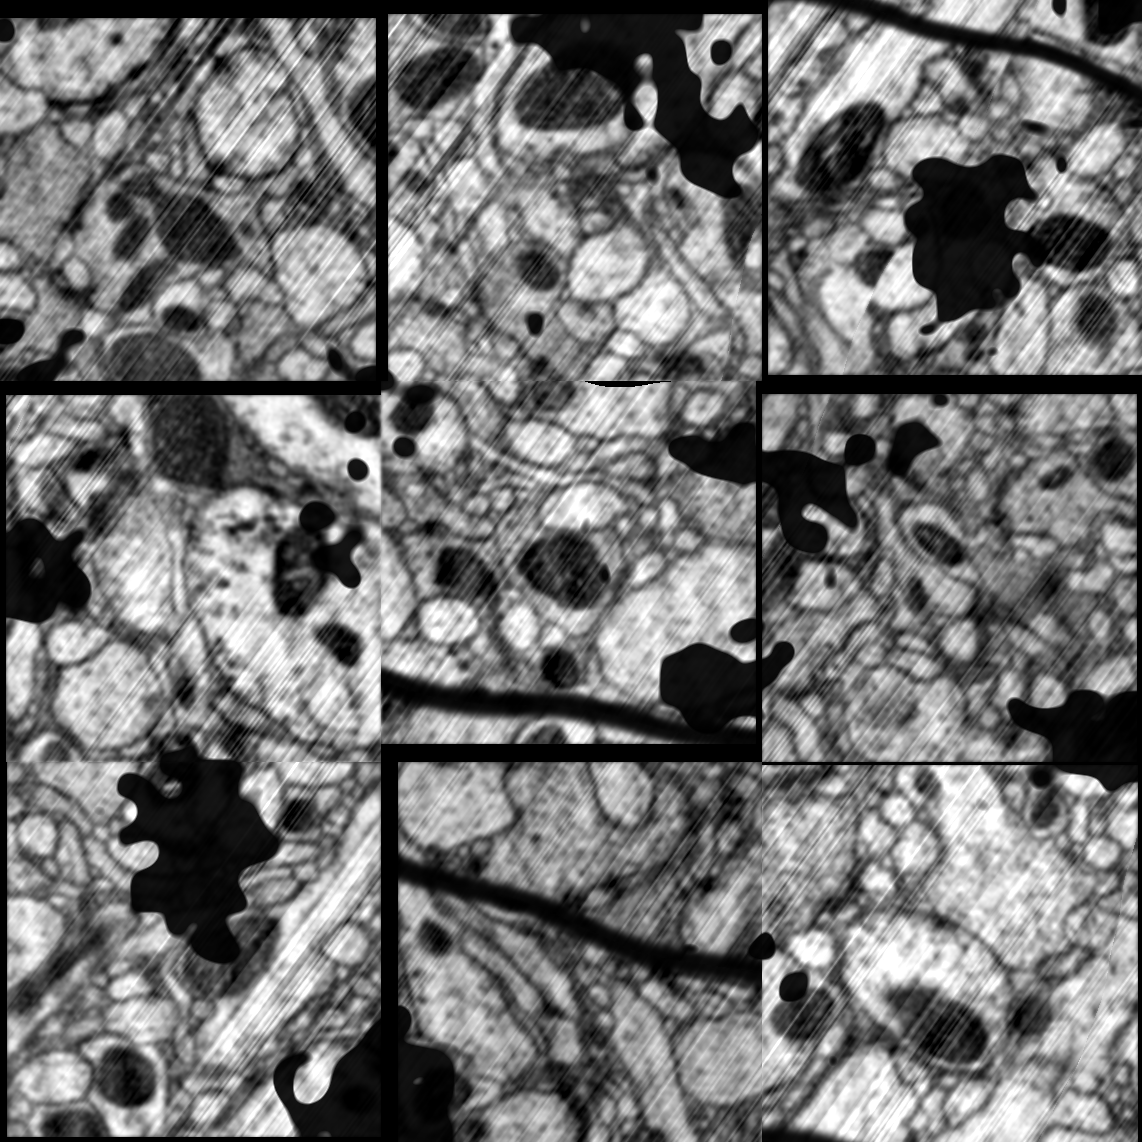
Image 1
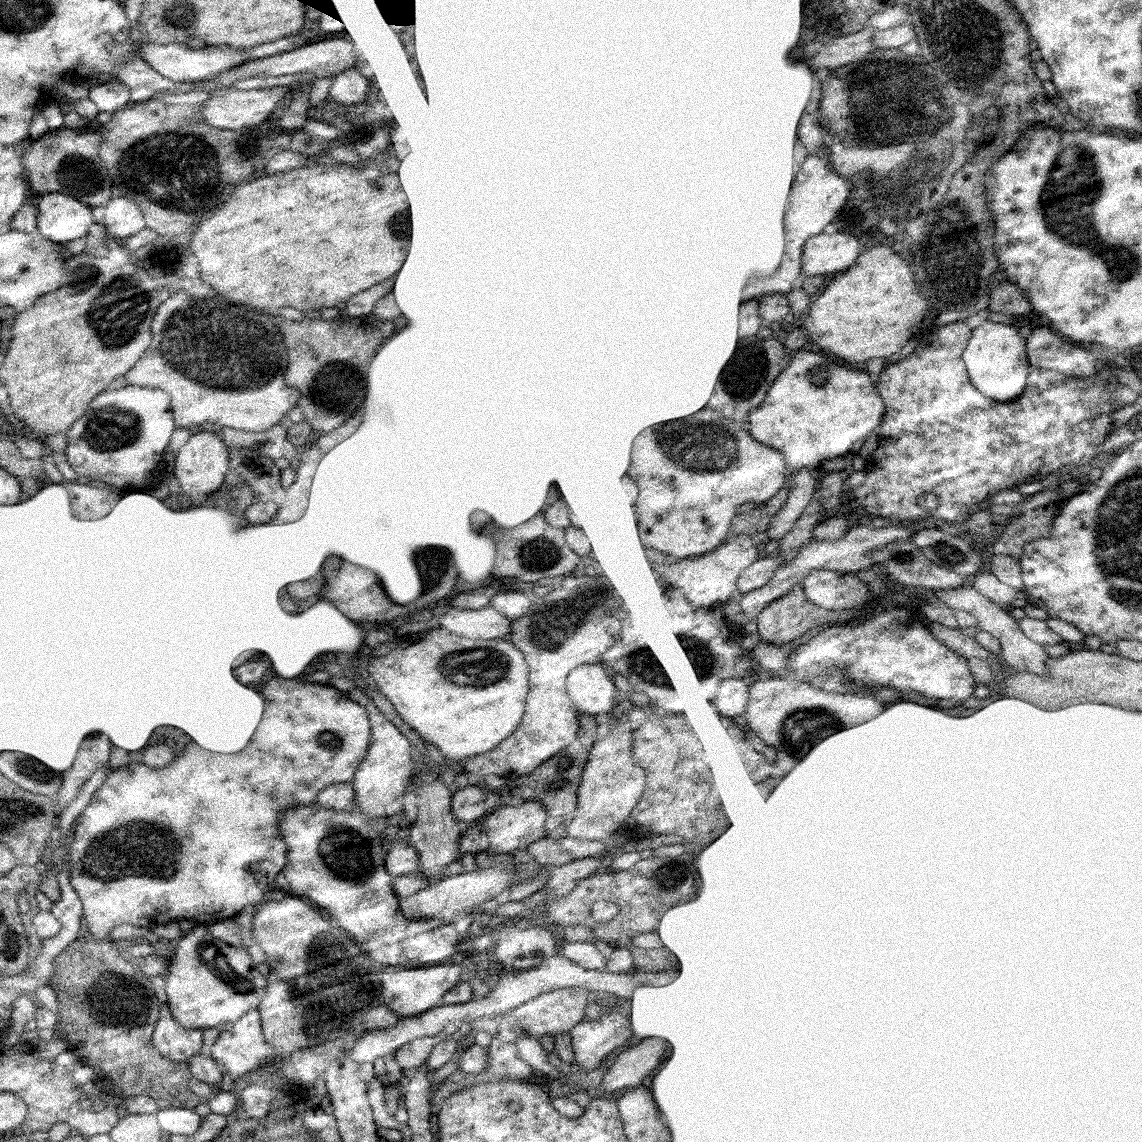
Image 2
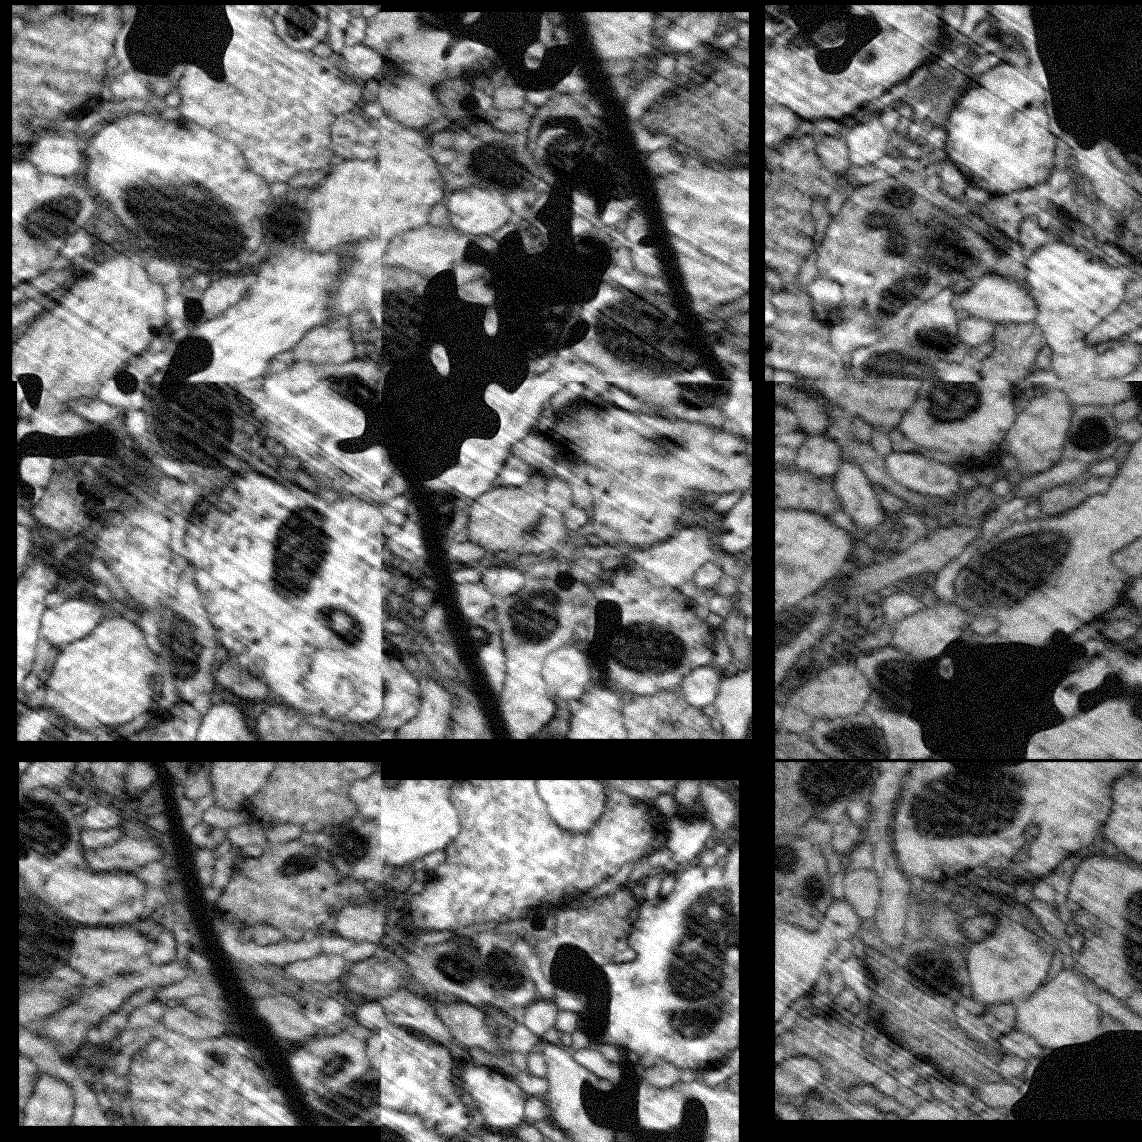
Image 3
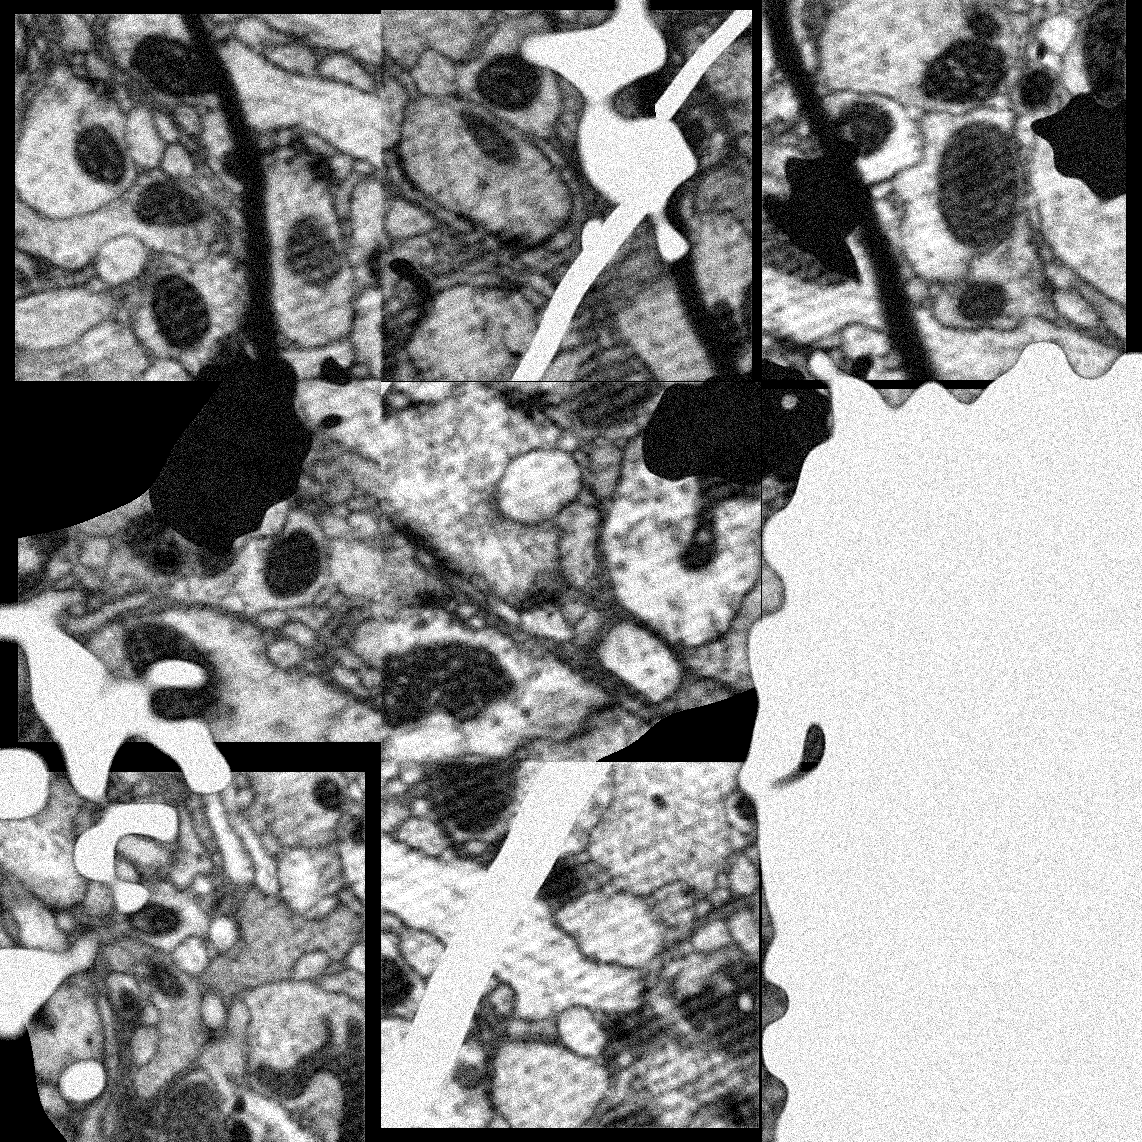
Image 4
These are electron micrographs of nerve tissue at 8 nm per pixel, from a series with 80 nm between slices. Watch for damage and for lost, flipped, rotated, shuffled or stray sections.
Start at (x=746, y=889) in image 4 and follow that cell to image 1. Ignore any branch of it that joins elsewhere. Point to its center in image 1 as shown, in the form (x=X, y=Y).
(x=1100, y=852)

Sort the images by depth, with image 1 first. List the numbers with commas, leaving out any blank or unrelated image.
1, 3, 4, 2

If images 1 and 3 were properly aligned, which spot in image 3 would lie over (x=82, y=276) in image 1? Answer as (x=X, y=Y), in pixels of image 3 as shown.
(x=829, y=294)

